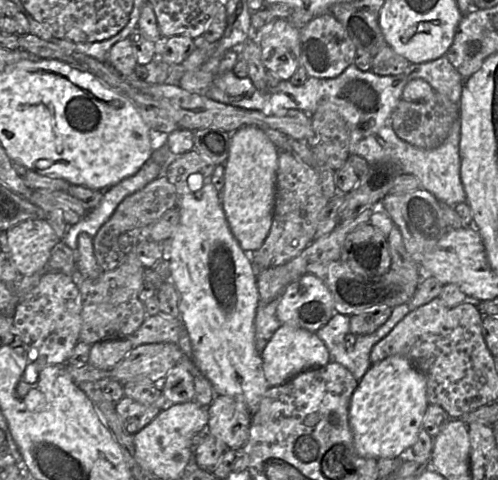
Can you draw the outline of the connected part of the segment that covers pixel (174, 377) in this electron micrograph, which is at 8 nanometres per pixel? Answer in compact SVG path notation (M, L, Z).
M176 364L162 381L163 396L167 404L194 401L194 377L183 365Z

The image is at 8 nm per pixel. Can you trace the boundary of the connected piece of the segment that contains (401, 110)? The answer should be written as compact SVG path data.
M434 91L424 100L411 102L401 98L392 112L392 128L403 141L424 150L439 147L449 134L453 122L459 118L459 105Z

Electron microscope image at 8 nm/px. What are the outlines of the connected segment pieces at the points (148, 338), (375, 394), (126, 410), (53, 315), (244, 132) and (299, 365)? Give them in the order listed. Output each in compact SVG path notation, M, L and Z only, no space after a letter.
M159 313L147 316L139 329L127 339L130 339L133 347L162 342L178 345L181 328L180 318L173 318Z
M392 355L374 363L352 394L349 421L358 454L365 458L396 458L417 441L429 403L420 371L406 358Z
M124 396L115 404L115 410L126 432L135 435L161 412L154 405L143 405Z
M46 272L38 285L18 300L12 321L12 334L21 340L26 349L24 353L33 361L30 367L37 372L46 366L68 364L67 360L79 341L81 325L81 294L77 279L60 272Z
M245 125L230 136L229 154L224 163L222 207L232 234L245 252L255 252L264 243L273 221L278 149L263 130Z
M282 324L267 343L262 354L263 369L270 387L286 383L300 372L325 366L330 362L329 352L316 332Z

